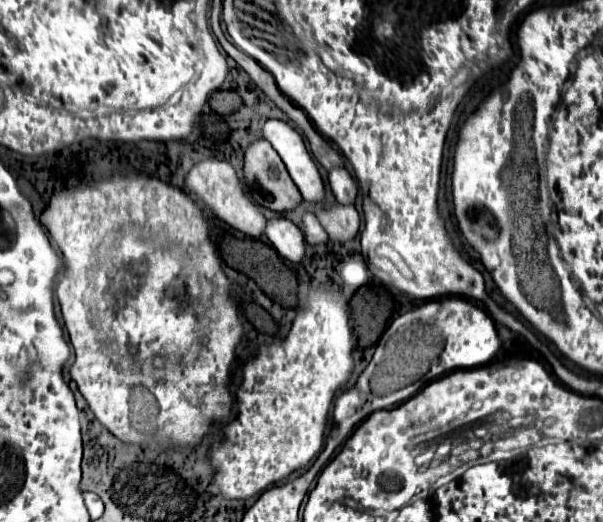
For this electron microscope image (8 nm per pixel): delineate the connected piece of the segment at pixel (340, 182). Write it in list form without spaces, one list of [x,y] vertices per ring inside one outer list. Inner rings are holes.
[[[344,167],[330,169],[328,183],[330,183],[330,189],[338,203],[354,203],[358,187],[356,187],[356,181],[352,179],[352,175]],[[348,191],[350,191],[350,195],[348,195]]]

